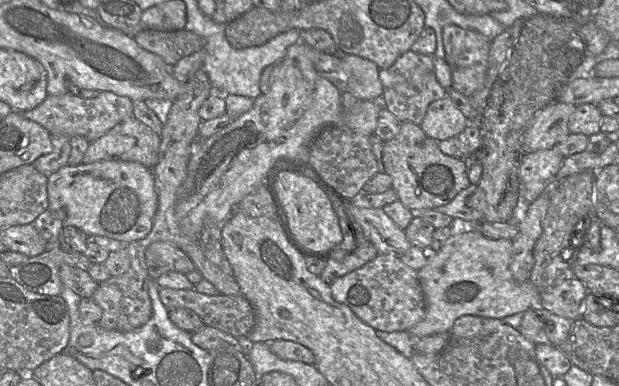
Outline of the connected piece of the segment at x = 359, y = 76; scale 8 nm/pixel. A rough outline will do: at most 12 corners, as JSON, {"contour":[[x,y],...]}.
{"contour":[[353,54],[340,60],[347,87],[360,100],[382,96],[380,68]]}

